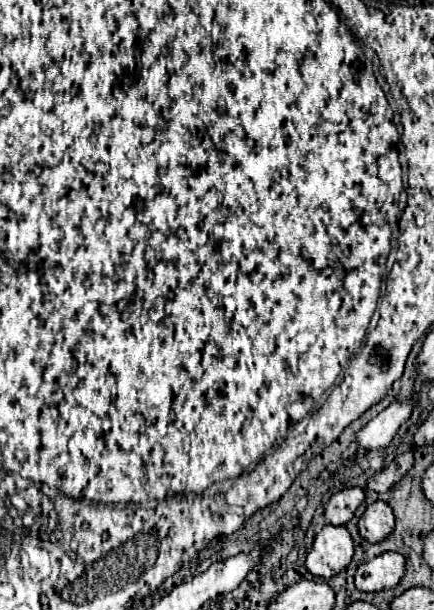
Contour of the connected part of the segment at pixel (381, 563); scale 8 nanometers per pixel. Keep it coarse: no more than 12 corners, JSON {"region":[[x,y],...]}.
{"region":[[385,552],[359,566],[355,586],[363,592],[395,588],[405,558]]}

